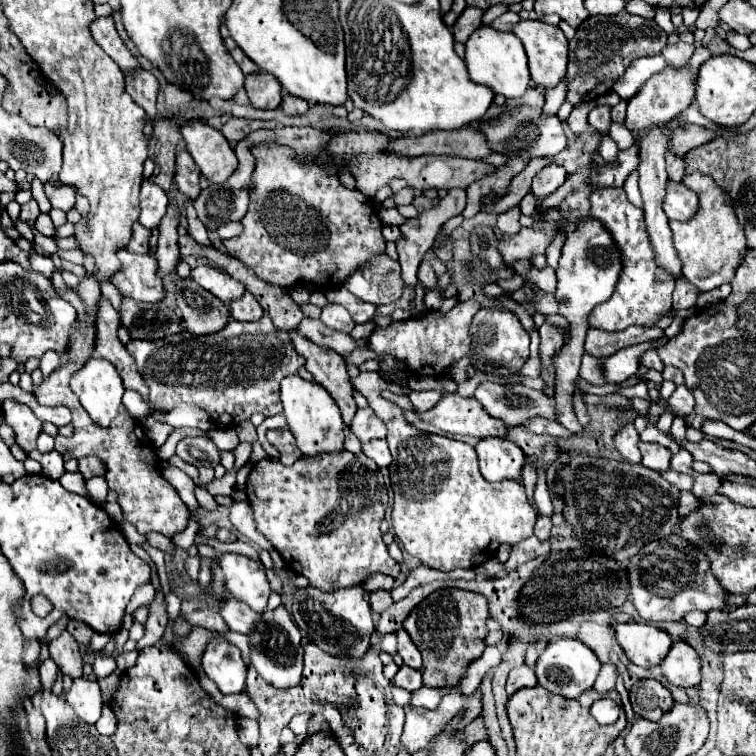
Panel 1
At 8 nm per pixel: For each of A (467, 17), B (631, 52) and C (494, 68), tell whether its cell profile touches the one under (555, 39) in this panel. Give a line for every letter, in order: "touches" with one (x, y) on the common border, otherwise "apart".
A: apart
B: touches (567, 57)
C: touches (526, 55)

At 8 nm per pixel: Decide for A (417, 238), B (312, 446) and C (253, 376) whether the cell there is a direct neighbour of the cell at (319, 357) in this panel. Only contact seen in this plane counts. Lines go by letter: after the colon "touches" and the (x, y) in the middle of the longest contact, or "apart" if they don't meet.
A: apart
B: touches (333, 399)
C: touches (293, 347)

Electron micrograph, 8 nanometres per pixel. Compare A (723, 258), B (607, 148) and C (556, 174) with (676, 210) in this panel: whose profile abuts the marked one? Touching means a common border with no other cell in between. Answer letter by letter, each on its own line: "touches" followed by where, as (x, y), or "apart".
A: touches (698, 207)
B: apart
C: apart

